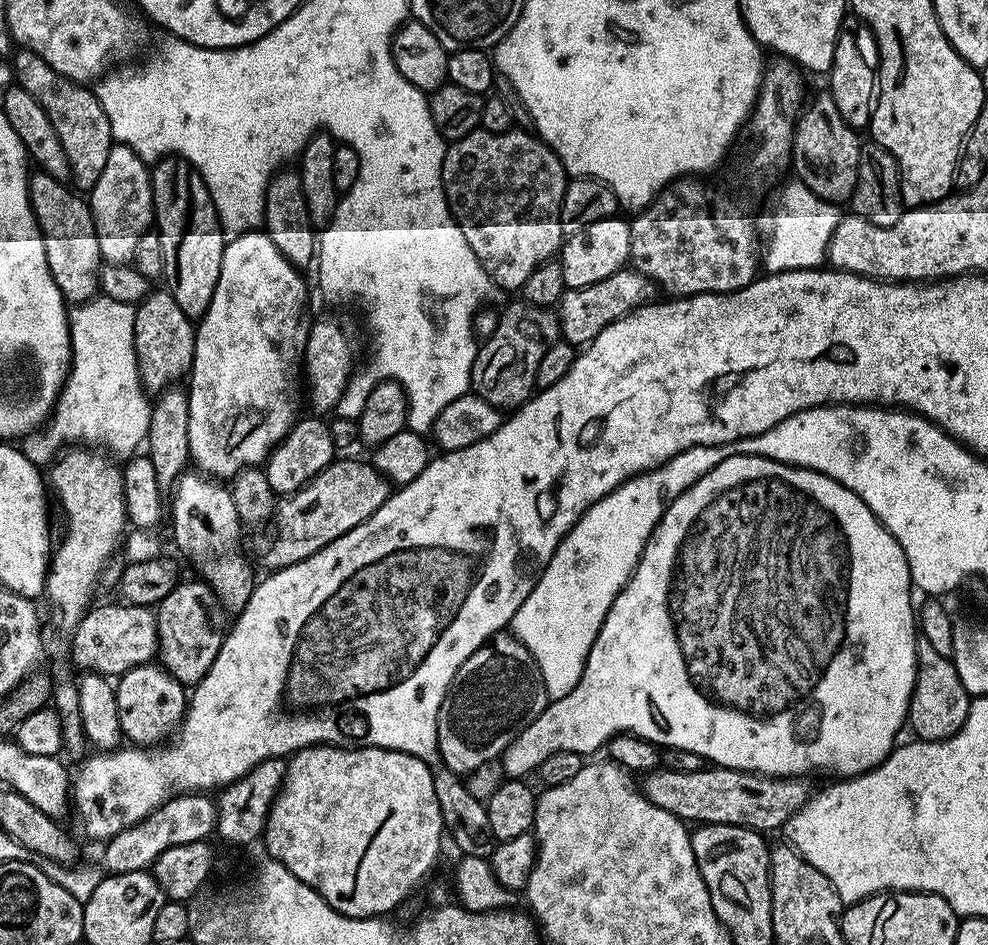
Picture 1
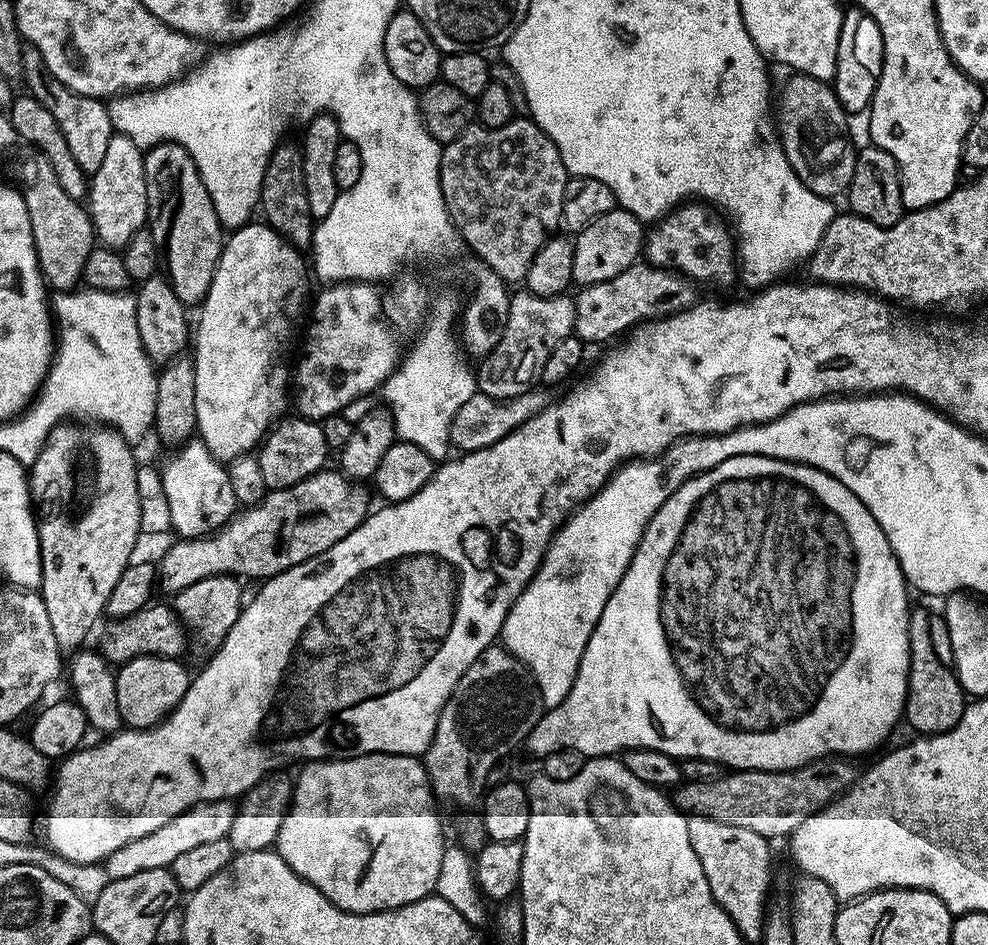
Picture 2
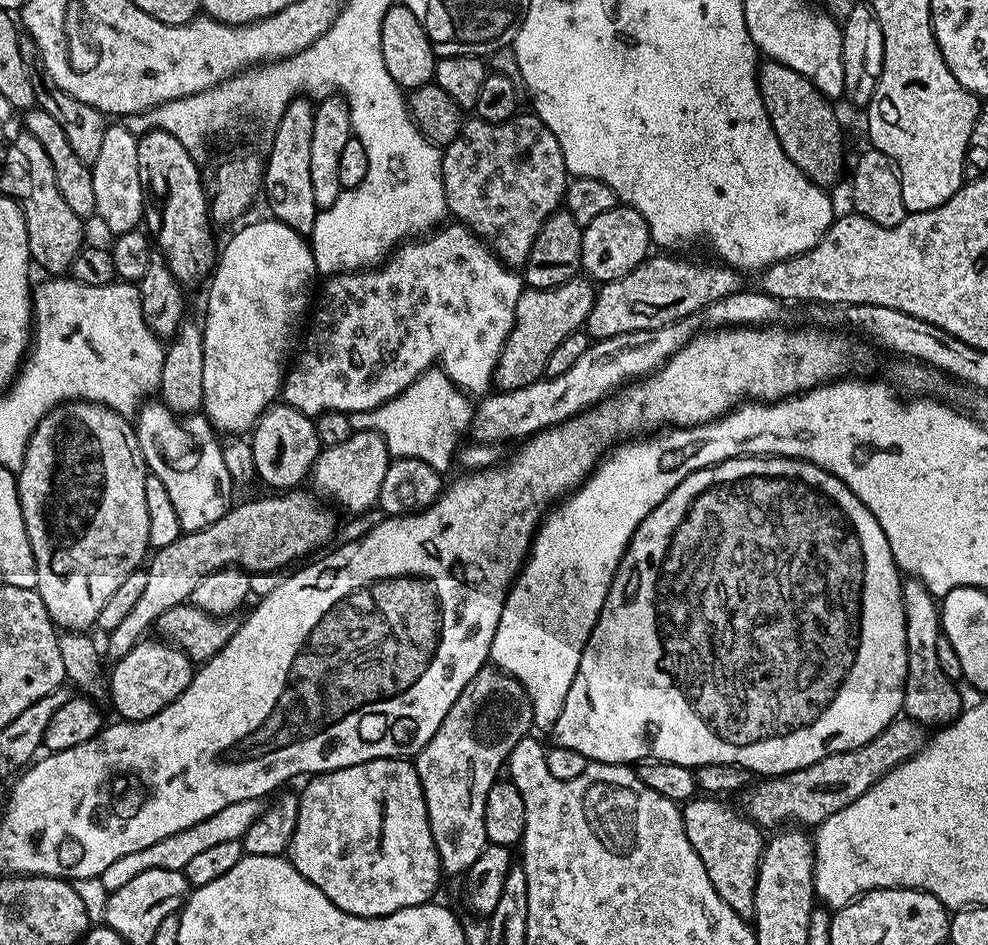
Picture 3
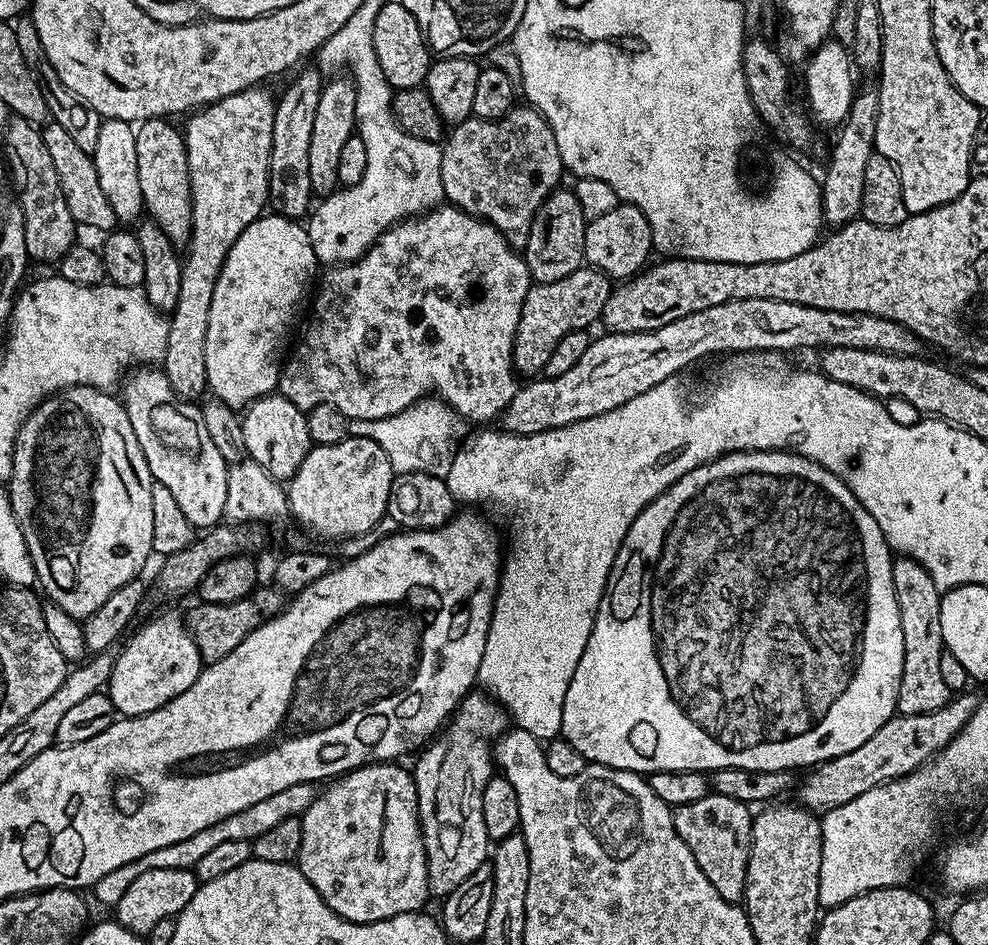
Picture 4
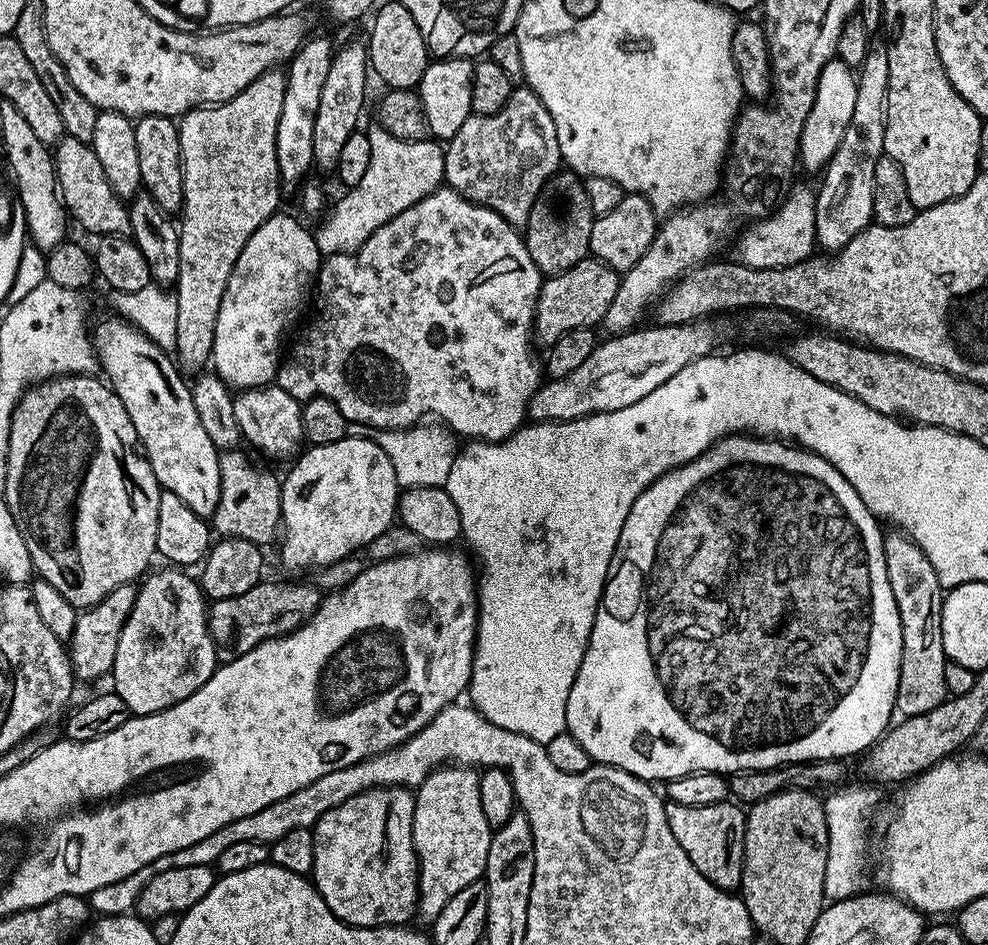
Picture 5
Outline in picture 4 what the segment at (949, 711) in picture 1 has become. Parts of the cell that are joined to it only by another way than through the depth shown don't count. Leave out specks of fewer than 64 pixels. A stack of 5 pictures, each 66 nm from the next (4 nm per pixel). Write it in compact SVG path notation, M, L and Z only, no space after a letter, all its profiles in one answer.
M900 556L892 561L892 577L894 578L894 594L898 598L900 611L900 629L904 643L904 669L898 686L897 713L930 714L930 710L938 710L946 706L950 699L950 691L942 682L939 670L939 659L945 646L942 638L942 625L939 618L941 593L934 586L934 578L922 570L918 562L909 556Z

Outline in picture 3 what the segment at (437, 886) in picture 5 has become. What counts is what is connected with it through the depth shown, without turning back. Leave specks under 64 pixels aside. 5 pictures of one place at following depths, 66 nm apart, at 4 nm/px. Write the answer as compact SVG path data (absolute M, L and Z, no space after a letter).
M473 682L458 694L434 738L416 753L416 773L424 787L430 834L445 873L463 874L489 845L486 838L486 794L494 786L514 746L533 731L532 701L515 682Z

